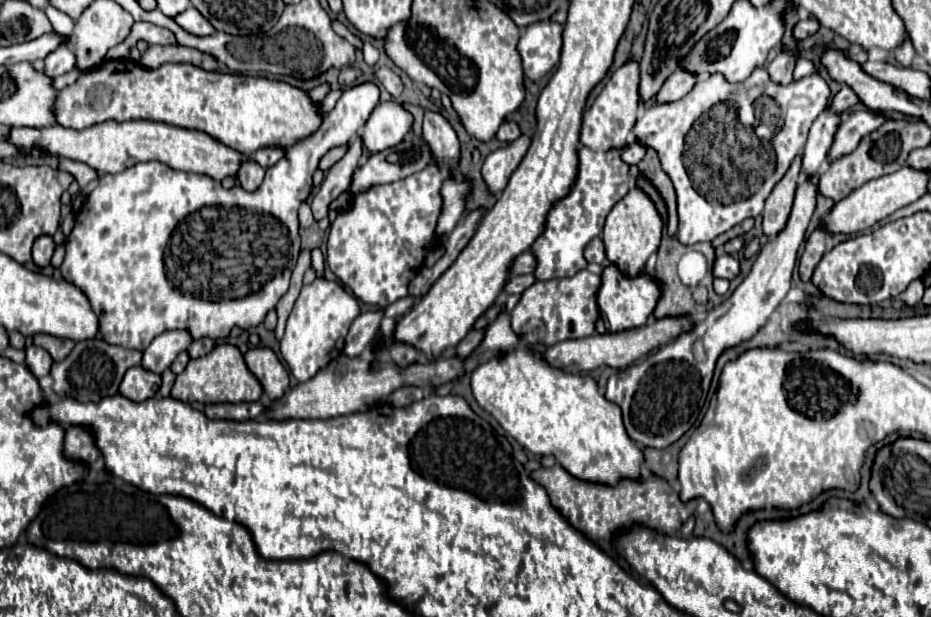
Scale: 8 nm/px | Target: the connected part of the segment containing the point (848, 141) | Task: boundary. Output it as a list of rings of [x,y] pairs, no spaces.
[[[870,109],[852,111],[848,115],[848,119],[842,121],[842,125],[840,125],[840,129],[836,133],[836,139],[834,139],[834,145],[830,149],[828,161],[834,161],[840,155],[846,155],[848,151],[854,151],[856,143],[864,135],[872,133],[874,129],[878,129],[886,121],[888,121],[888,117],[884,113],[876,113],[876,111],[870,111]]]

